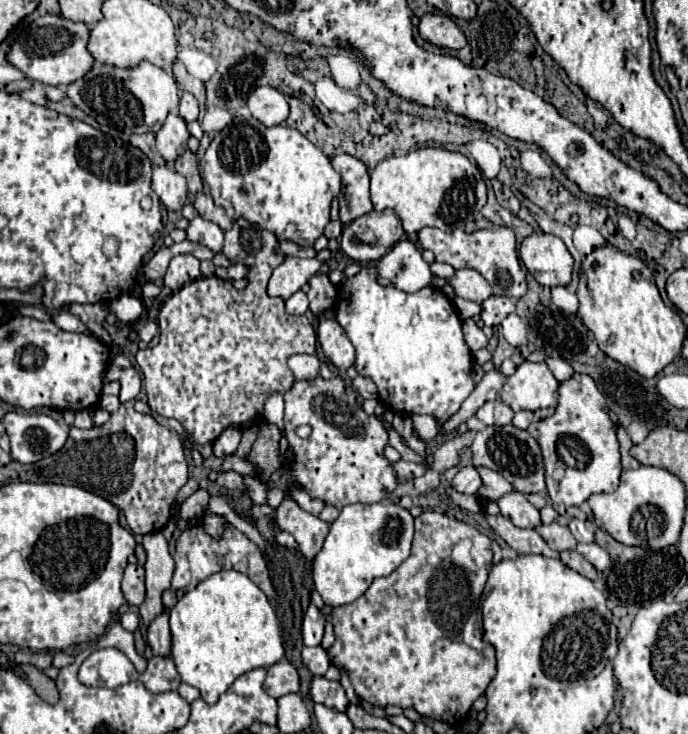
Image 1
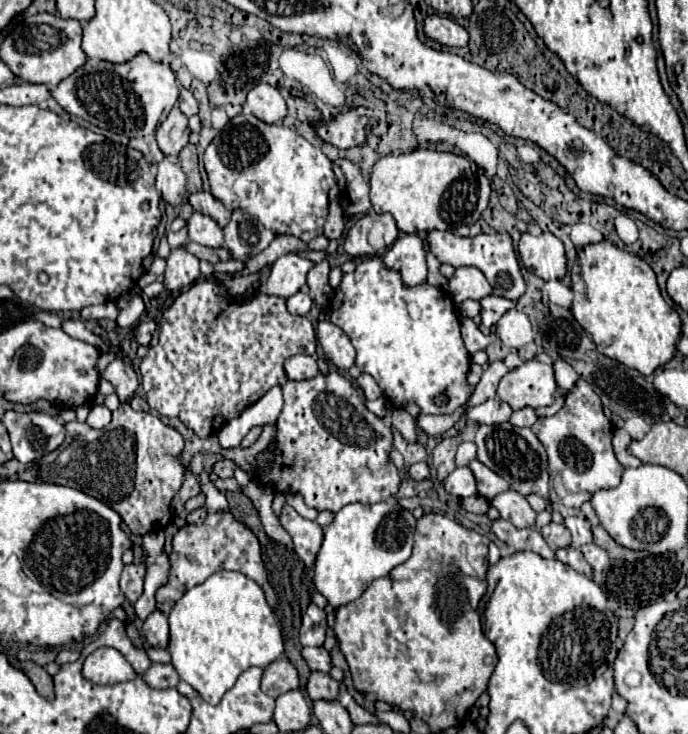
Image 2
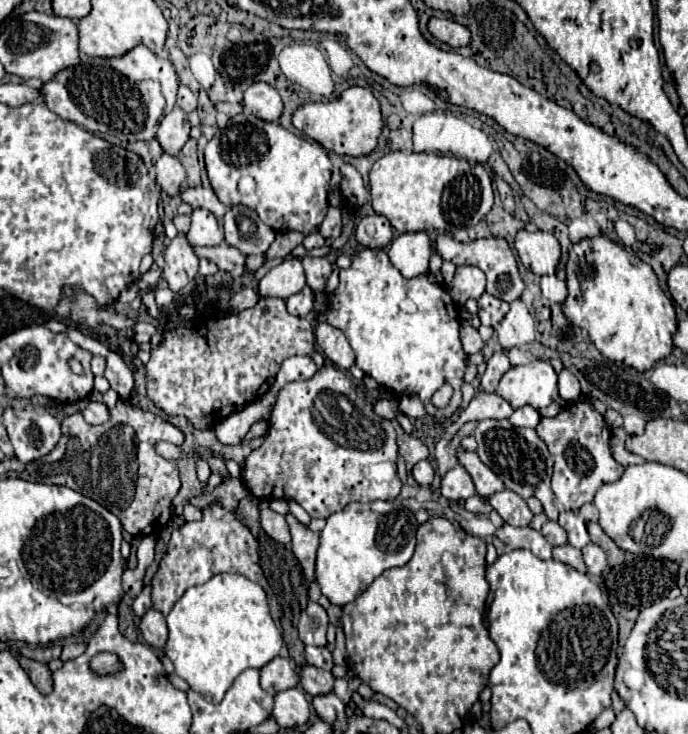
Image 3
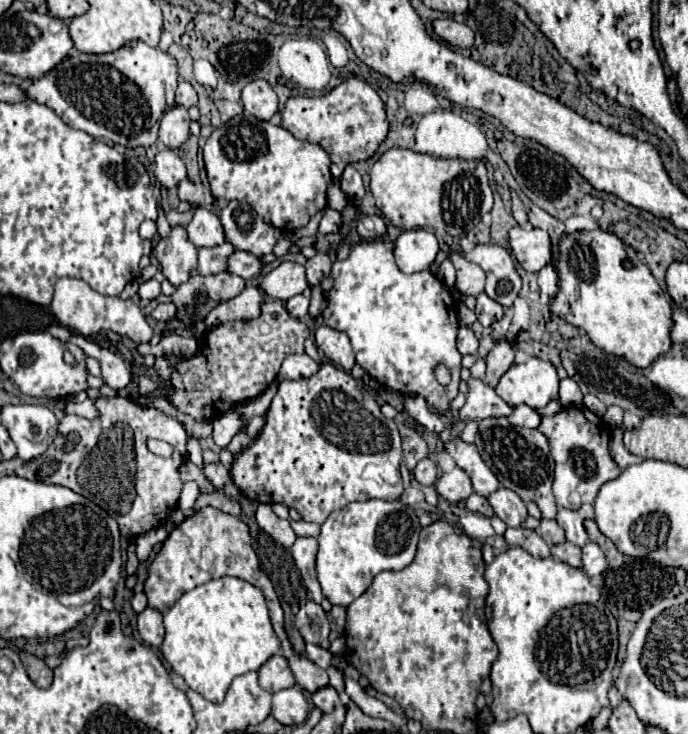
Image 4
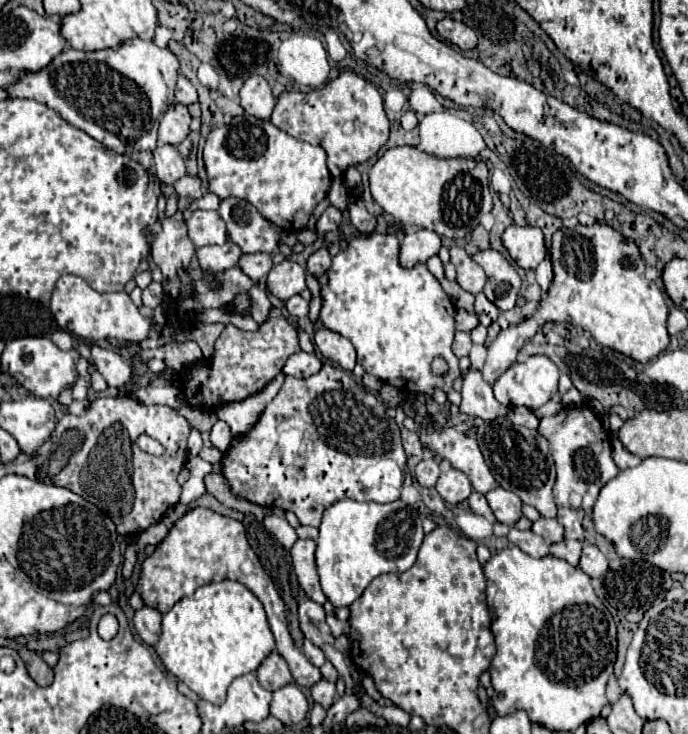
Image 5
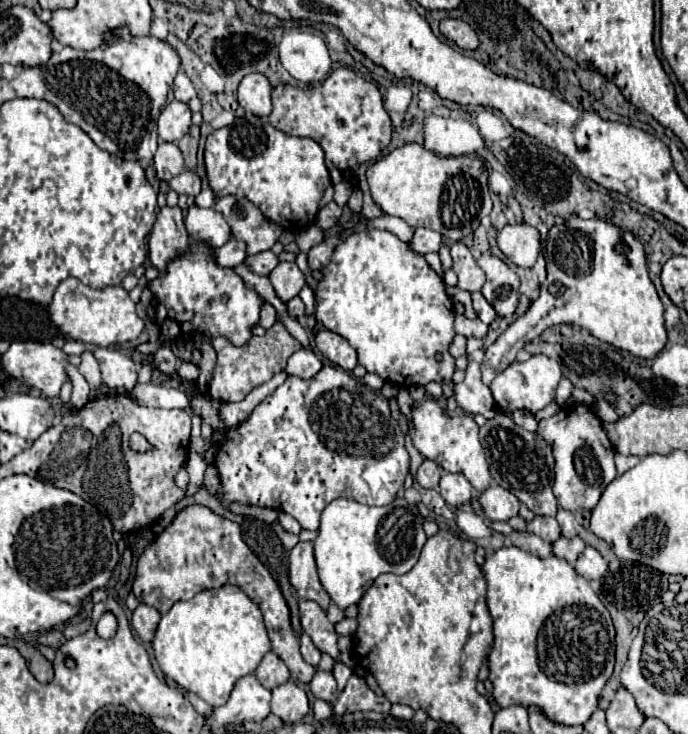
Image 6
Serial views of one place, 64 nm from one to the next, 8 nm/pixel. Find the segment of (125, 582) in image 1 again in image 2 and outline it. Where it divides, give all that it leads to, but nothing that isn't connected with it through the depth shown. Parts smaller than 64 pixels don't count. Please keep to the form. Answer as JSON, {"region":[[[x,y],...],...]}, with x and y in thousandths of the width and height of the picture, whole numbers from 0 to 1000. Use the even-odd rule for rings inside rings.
{"region":[[[211,764],[202,770],[183,770],[177,778],[174,801],[186,817],[201,817],[206,809],[206,796],[209,796]]]}

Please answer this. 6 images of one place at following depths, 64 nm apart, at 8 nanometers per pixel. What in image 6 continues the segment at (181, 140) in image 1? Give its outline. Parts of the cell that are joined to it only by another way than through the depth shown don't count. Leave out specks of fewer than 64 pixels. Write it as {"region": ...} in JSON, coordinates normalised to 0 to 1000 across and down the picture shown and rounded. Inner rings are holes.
{"region":[[[250,136],[230,161],[230,185],[238,193],[259,193],[276,174],[276,147],[267,139]]]}

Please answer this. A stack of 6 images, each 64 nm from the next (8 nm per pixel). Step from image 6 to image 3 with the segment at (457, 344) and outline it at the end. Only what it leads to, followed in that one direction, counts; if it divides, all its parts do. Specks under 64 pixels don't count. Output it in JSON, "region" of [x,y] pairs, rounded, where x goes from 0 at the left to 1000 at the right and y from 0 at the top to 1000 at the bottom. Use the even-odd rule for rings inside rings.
{"region":[[[674,436],[672,444],[669,444],[669,460],[672,460],[672,471],[674,471],[674,480],[683,485],[683,482],[692,482],[703,474],[703,463],[698,460],[695,450],[683,441],[683,436]]]}

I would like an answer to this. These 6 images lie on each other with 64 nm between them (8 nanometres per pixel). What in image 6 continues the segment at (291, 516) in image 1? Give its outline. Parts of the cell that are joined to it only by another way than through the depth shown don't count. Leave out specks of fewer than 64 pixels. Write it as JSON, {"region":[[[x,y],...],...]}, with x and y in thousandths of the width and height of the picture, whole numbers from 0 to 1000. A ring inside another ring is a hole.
{"region":[[[433,738],[422,752],[422,793],[433,809],[445,817],[462,820],[471,831],[480,823],[480,812],[468,801],[459,779],[453,738]]]}

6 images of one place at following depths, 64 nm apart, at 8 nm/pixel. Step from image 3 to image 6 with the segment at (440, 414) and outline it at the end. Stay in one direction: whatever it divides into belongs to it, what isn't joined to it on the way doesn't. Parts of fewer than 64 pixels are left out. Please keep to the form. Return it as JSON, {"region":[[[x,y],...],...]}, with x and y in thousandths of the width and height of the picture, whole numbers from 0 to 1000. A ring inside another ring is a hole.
{"region":[[[549,311],[515,316],[491,332],[483,357],[468,368],[468,373],[471,379],[459,392],[459,436],[471,447],[500,458],[517,474],[520,496],[526,496],[535,507],[544,507],[555,518],[581,529],[599,529],[599,523],[619,526],[622,520],[642,523],[657,515],[663,507],[663,490],[654,485],[651,469],[663,458],[660,414],[634,371],[613,349],[596,343],[590,330]],[[637,480],[645,485],[642,493],[634,493]]]}

